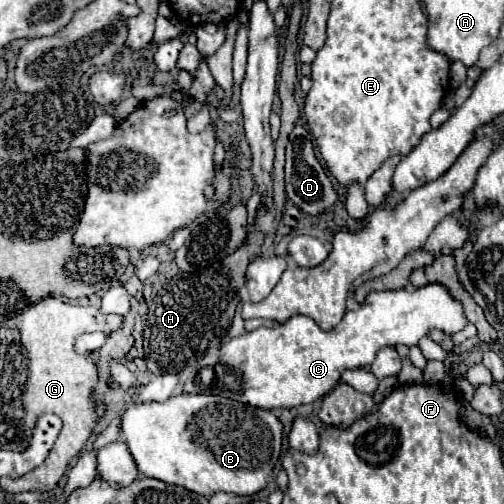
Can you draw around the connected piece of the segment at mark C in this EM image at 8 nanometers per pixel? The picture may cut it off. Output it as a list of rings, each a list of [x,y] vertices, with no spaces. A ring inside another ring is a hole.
[[[428,284],[420,288],[400,288],[400,290],[384,290],[384,292],[370,292],[364,304],[358,310],[348,310],[336,328],[322,330],[312,318],[308,316],[292,316],[286,322],[274,328],[256,328],[254,332],[246,332],[244,336],[232,338],[218,350],[218,360],[212,364],[212,358],[202,358],[196,366],[196,376],[190,376],[184,392],[190,394],[220,394],[242,404],[250,404],[256,408],[290,408],[298,404],[308,404],[324,394],[328,394],[340,380],[342,372],[348,368],[362,368],[374,362],[374,356],[384,346],[406,344],[414,346],[420,338],[424,338],[430,330],[442,330],[446,334],[456,334],[468,326],[464,316],[464,308],[460,300],[452,298],[444,284]]]

